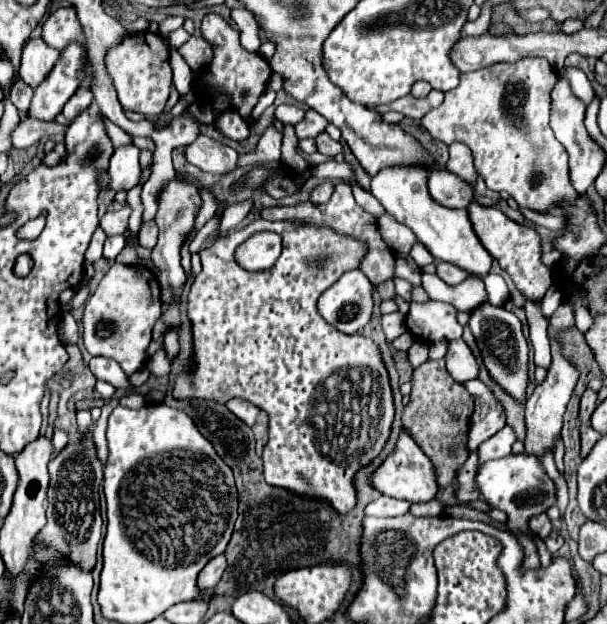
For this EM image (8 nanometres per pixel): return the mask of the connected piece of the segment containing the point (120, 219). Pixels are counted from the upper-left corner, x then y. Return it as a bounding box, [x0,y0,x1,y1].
[100,207,132,237]

